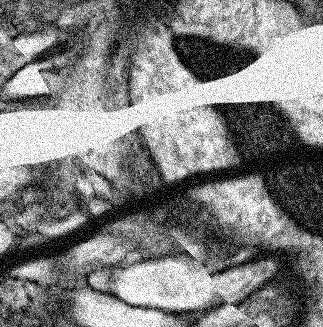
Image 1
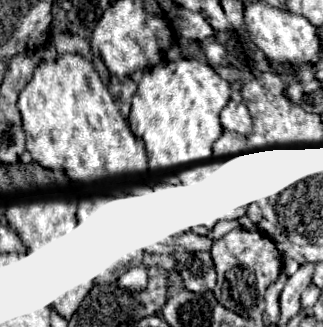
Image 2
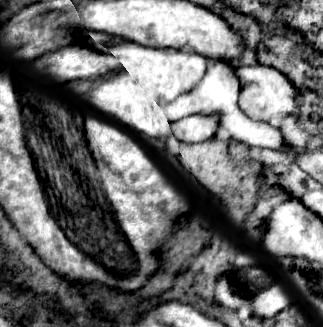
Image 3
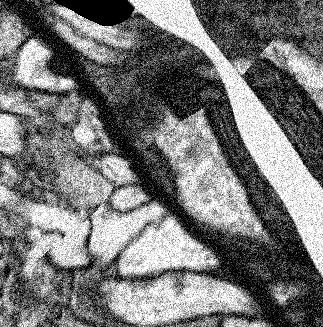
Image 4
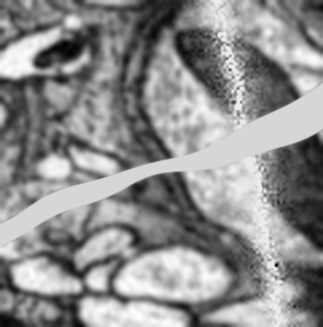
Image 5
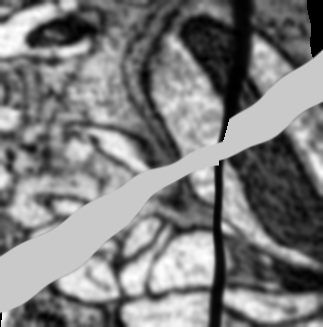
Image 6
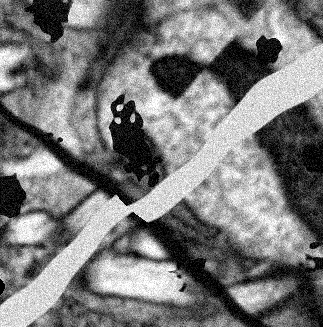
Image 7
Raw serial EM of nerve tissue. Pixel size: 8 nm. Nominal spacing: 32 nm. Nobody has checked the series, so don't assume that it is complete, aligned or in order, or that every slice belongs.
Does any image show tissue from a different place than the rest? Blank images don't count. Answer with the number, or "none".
2

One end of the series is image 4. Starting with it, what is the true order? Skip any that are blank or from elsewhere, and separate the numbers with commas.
4, 3, 6, 5, 1, 7

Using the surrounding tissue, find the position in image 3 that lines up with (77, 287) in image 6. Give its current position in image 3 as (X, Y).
(282, 88)

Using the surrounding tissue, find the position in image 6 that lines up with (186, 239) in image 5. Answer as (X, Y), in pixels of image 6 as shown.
(203, 227)

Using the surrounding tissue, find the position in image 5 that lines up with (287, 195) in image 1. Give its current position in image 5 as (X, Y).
(303, 212)

